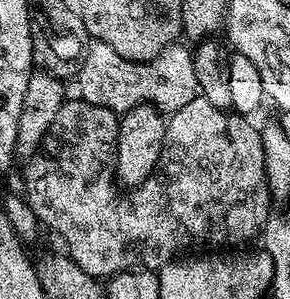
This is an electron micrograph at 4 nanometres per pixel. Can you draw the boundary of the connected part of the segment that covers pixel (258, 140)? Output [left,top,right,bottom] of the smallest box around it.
[22,96,273,280]

